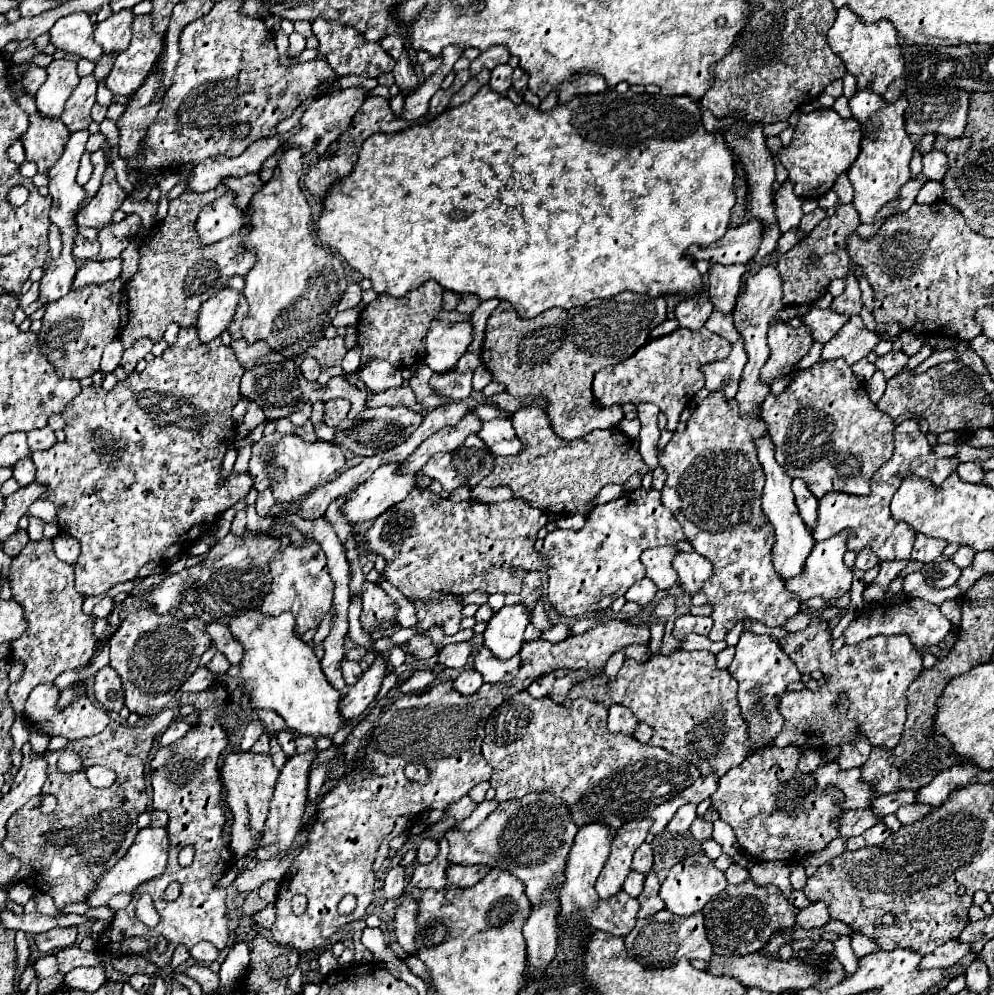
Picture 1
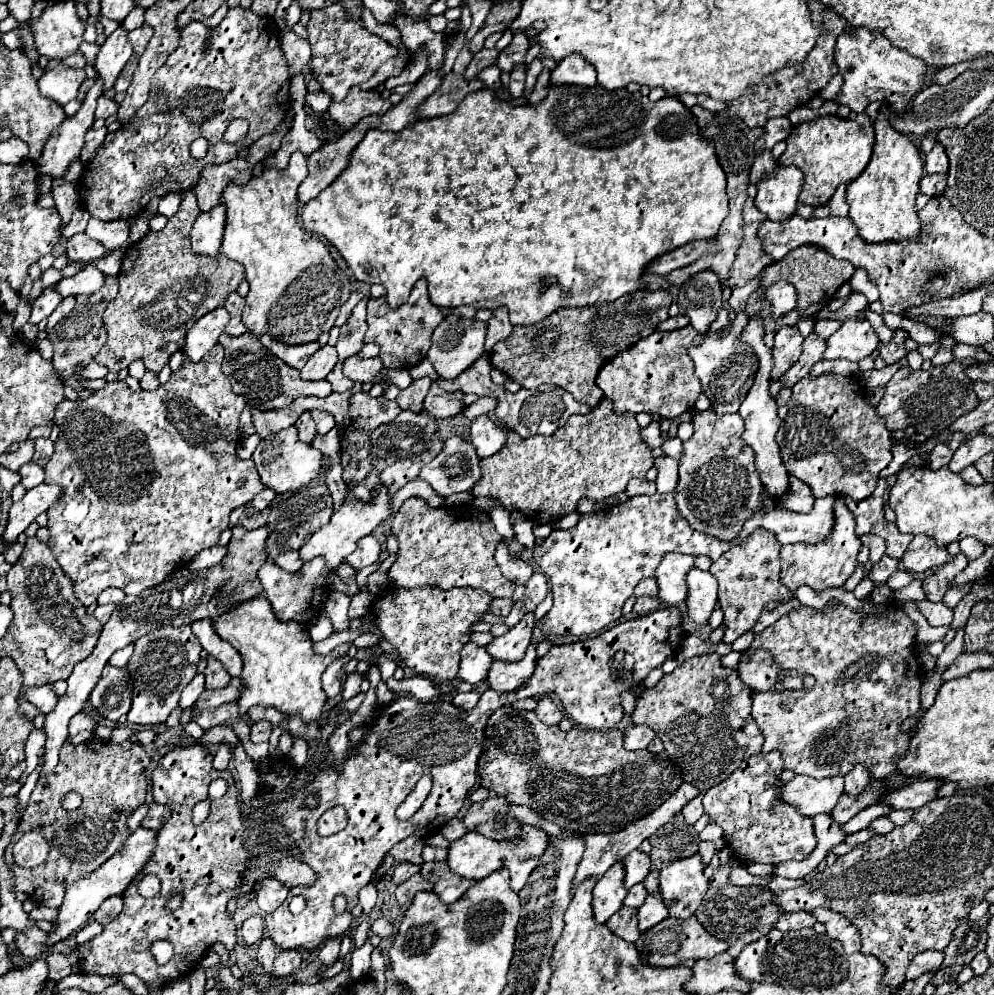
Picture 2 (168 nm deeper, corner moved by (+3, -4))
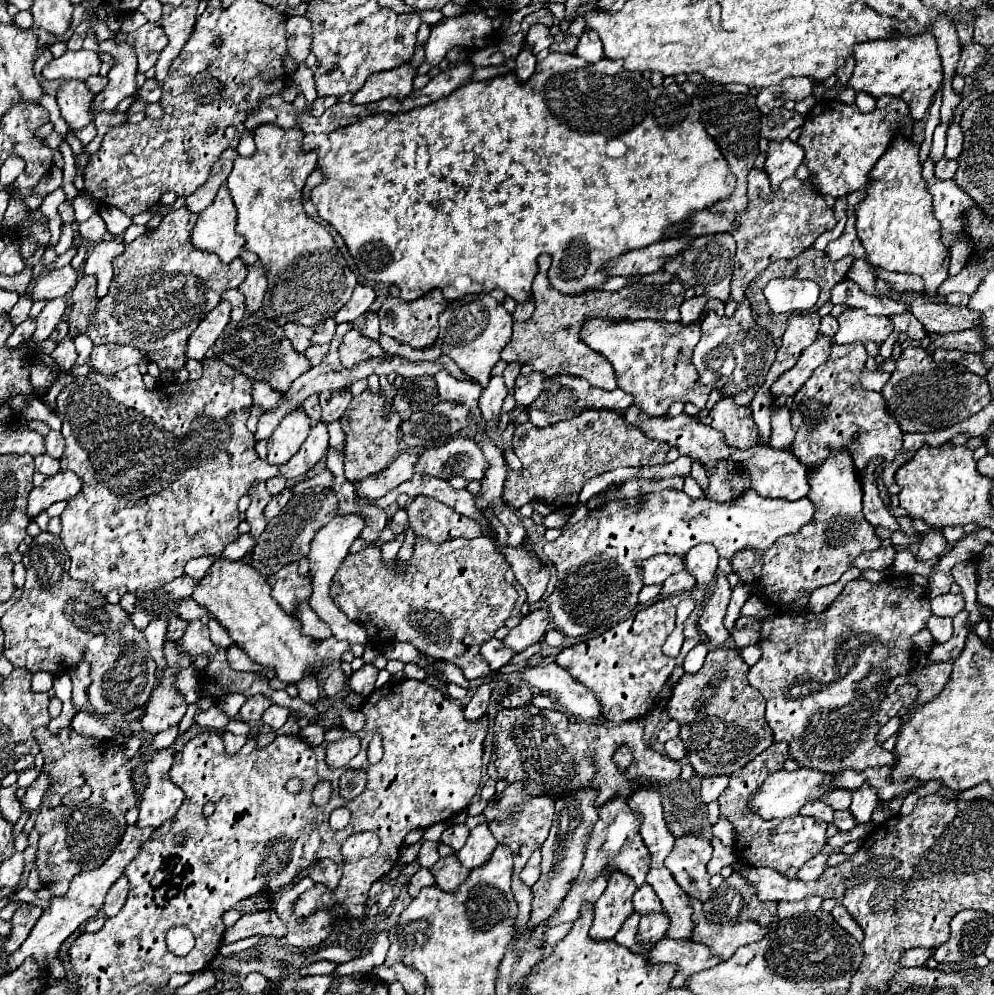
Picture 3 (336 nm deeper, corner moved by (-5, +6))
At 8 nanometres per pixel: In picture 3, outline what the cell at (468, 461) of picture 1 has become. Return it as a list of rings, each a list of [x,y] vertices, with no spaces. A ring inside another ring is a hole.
[[[455,437],[441,447],[423,451],[415,463],[415,473],[433,475],[439,479],[483,479],[487,469],[489,461],[483,451],[471,439],[463,437]]]

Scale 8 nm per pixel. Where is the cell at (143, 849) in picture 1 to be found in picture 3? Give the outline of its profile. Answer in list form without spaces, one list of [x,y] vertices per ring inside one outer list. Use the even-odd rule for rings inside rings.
[[[127,825],[125,829],[125,835],[121,839],[121,843],[115,847],[115,851],[111,853],[111,857],[95,871],[89,871],[89,873],[79,873],[77,877],[73,877],[71,881],[71,887],[69,891],[63,895],[63,897],[51,897],[51,903],[49,907],[43,911],[43,917],[35,923],[33,931],[29,933],[29,937],[23,941],[23,945],[11,953],[7,957],[7,967],[5,967],[5,973],[11,973],[15,971],[27,957],[33,957],[37,963],[41,965],[49,965],[57,955],[59,955],[59,947],[61,943],[87,919],[95,917],[99,913],[99,909],[103,907],[105,903],[105,895],[109,891],[109,887],[123,875],[125,867],[133,861],[133,857],[137,855],[137,851],[141,849],[141,845],[151,837],[153,829],[139,829],[135,825]]]

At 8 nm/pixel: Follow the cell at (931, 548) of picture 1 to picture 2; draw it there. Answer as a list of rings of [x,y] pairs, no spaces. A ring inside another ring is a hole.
[[[917,535],[913,537],[913,541],[909,543],[901,563],[903,567],[917,575],[917,573],[925,573],[929,569],[937,569],[943,567],[949,561],[947,549],[945,547],[937,547],[933,543],[933,539],[929,539],[927,535]]]

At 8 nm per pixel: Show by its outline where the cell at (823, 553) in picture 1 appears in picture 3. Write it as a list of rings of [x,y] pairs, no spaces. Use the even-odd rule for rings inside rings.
[[[847,449],[833,451],[821,469],[809,469],[809,487],[807,499],[815,505],[815,517],[799,533],[781,537],[763,553],[759,583],[765,589],[763,595],[779,607],[795,603],[803,593],[813,593],[817,587],[839,581],[857,555],[875,551],[881,545],[875,527],[863,517],[863,489]]]

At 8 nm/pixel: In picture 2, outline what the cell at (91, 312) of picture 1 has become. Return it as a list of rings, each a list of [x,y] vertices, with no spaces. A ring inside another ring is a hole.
[[[107,277],[105,287],[93,295],[79,295],[79,297],[65,297],[57,309],[47,319],[47,339],[53,343],[53,367],[63,385],[69,385],[71,389],[77,389],[83,381],[79,371],[85,369],[95,355],[101,351],[101,347],[107,341],[107,327],[103,323],[103,311],[105,307],[115,299],[119,291],[117,277]]]

